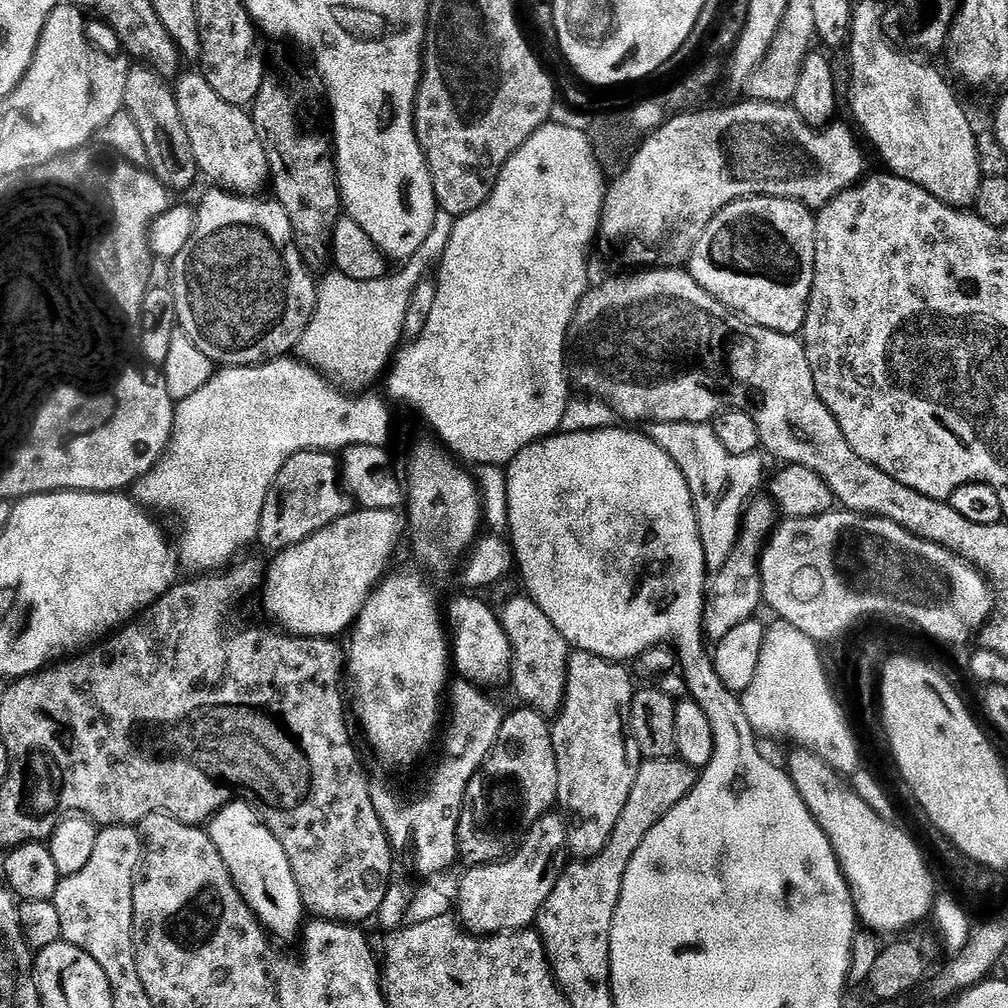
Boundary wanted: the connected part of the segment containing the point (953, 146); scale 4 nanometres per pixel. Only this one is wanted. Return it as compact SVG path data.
M857 3L852 9L852 39L850 41L850 53L852 52L852 116L856 119L855 127L868 135L870 143L876 147L876 152L882 159L888 163L887 171L893 176L902 178L906 182L914 182L914 186L922 186L922 190L926 190L926 194L934 194L934 198L938 198L942 202L946 202L951 208L968 210L975 205L976 195L978 194L978 186L982 179L979 170L978 146L976 145L977 129L972 129L972 124L968 121L968 112L962 105L956 101L956 92L950 85L944 81L944 76L932 64L923 64L920 60L915 60L911 56L911 51L903 52L900 48L895 48L888 41L889 33L886 31L886 20L884 24L884 12L876 4L860 4Z

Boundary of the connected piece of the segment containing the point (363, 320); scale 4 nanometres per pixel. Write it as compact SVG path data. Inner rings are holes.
M437 211L434 226L430 226L430 234L426 234L426 242L418 246L416 253L408 260L403 261L404 273L397 280L385 278L358 282L358 278L346 278L346 274L329 270L323 277L319 277L316 286L316 309L310 318L310 326L306 326L306 334L302 334L298 356L309 360L320 371L326 372L344 384L368 384L385 375L391 365L402 341L405 339L406 306L410 306L410 294L418 286L418 282L425 279L428 267L439 265L444 256L446 246L450 242L454 217L442 211Z

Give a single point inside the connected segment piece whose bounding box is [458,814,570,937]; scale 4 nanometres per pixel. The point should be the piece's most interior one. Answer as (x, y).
(506, 896)

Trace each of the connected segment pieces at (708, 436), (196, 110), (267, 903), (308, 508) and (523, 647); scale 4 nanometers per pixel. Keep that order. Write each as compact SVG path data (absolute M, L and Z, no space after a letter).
M649 423L646 434L651 440L658 442L658 446L662 446L662 450L666 450L666 454L670 454L674 462L678 462L690 486L690 494L696 507L698 530L702 538L702 550L708 559L709 569L720 569L739 545L742 521L750 504L748 499L759 490L763 480L765 483L765 457L759 451L750 454L730 454L730 450L726 450L726 446L718 442L718 434L711 423Z
M199 71L183 72L175 77L174 91L178 114L182 114L182 126L186 126L186 138L190 138L190 150L196 159L199 175L209 176L213 185L225 190L238 194L257 193L254 191L262 184L267 185L270 177L266 150L262 138L258 138L258 130L254 130L251 115L226 102L226 98L218 98L210 82L206 82Z
M225 804L208 821L206 831L218 854L222 854L222 862L226 862L226 870L230 870L230 878L238 894L242 894L246 906L250 906L257 920L273 937L281 936L288 940L295 932L297 935L305 923L306 909L294 878L294 870L290 870L290 858L286 850L282 850L282 842L274 838L251 804Z
M299 452L294 454L278 470L278 478L274 478L274 486L270 486L270 494L266 498L266 506L262 506L262 522L260 523L259 543L264 543L271 550L283 550L310 538L318 530L330 526L338 518L347 516L350 511L350 497L342 483L342 468L337 457L330 452Z
M523 595L506 601L504 609L501 607L498 612L500 624L506 630L506 638L510 638L512 647L510 681L521 705L552 718L564 704L570 645L566 637L558 634L558 626L542 614L542 606L535 604L531 595Z

